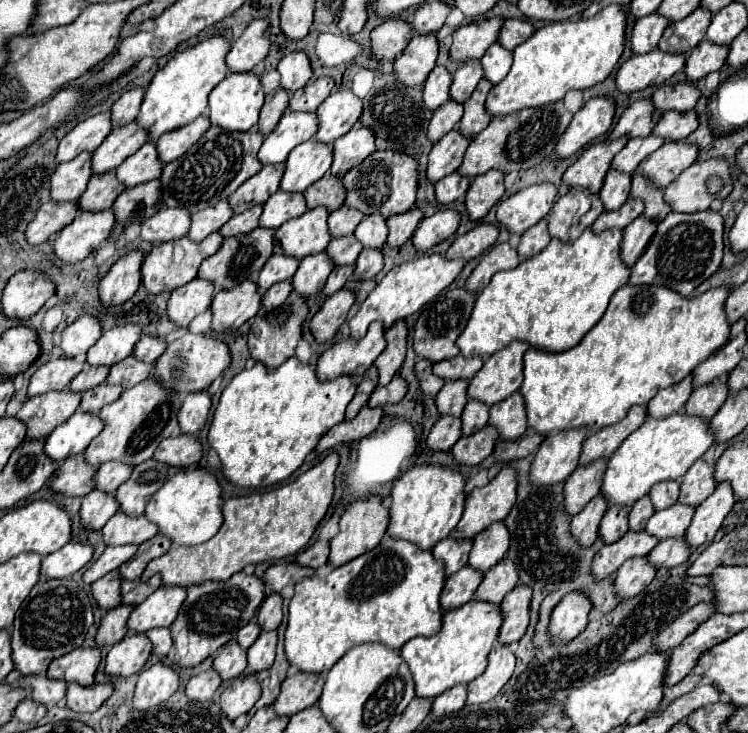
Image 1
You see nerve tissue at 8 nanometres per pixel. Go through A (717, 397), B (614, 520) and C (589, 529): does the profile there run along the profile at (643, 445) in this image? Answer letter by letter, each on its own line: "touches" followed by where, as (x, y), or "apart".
A: touches (696, 416)
B: touches (618, 506)
C: touches (603, 499)

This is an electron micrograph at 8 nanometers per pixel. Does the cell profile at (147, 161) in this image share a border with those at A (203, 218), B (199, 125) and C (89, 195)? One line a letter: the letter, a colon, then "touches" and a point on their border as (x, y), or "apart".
A: apart
B: touches (157, 155)
C: touches (118, 180)

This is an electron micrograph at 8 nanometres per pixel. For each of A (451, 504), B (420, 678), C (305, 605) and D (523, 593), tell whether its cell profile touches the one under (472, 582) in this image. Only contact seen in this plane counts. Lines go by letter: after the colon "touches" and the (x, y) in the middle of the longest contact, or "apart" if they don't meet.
A: apart
B: touches (458, 606)
C: touches (440, 594)
D: apart

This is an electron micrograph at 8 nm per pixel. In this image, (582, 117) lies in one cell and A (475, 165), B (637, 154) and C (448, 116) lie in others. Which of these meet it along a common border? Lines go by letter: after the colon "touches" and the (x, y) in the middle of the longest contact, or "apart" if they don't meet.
A: touches (561, 135)
B: apart
C: apart

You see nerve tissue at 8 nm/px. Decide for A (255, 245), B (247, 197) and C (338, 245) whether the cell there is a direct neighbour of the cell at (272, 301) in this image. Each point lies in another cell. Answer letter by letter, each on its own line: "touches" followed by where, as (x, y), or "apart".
A: apart
B: apart
C: apart

